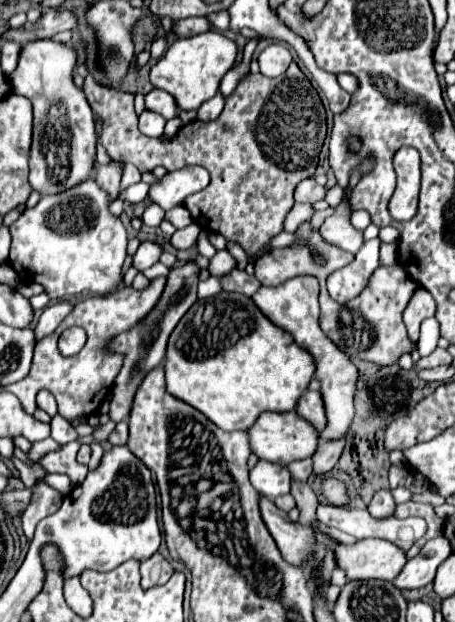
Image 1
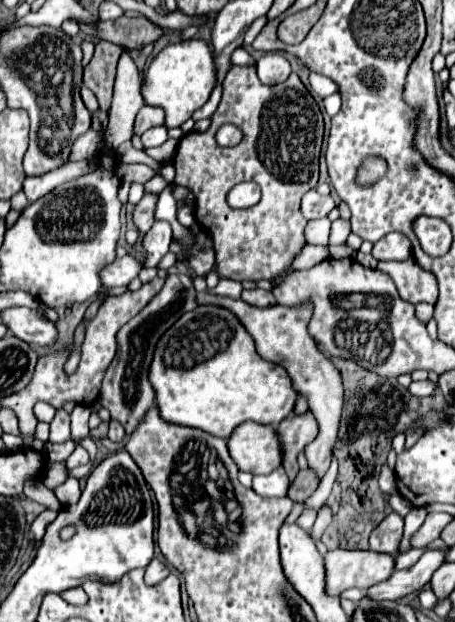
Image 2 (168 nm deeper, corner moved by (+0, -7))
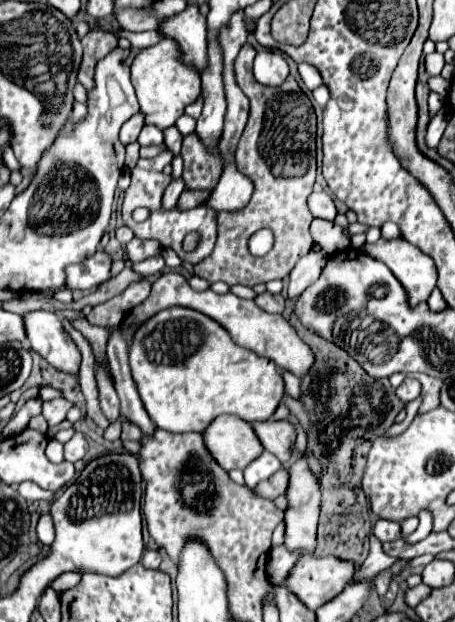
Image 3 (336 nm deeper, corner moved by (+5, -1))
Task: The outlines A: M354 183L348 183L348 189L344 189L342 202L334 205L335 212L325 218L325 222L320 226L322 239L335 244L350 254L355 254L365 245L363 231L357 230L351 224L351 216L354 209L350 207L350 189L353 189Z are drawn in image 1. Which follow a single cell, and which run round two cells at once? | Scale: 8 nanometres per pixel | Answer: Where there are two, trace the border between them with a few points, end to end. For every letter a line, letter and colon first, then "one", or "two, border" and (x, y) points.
A: one

